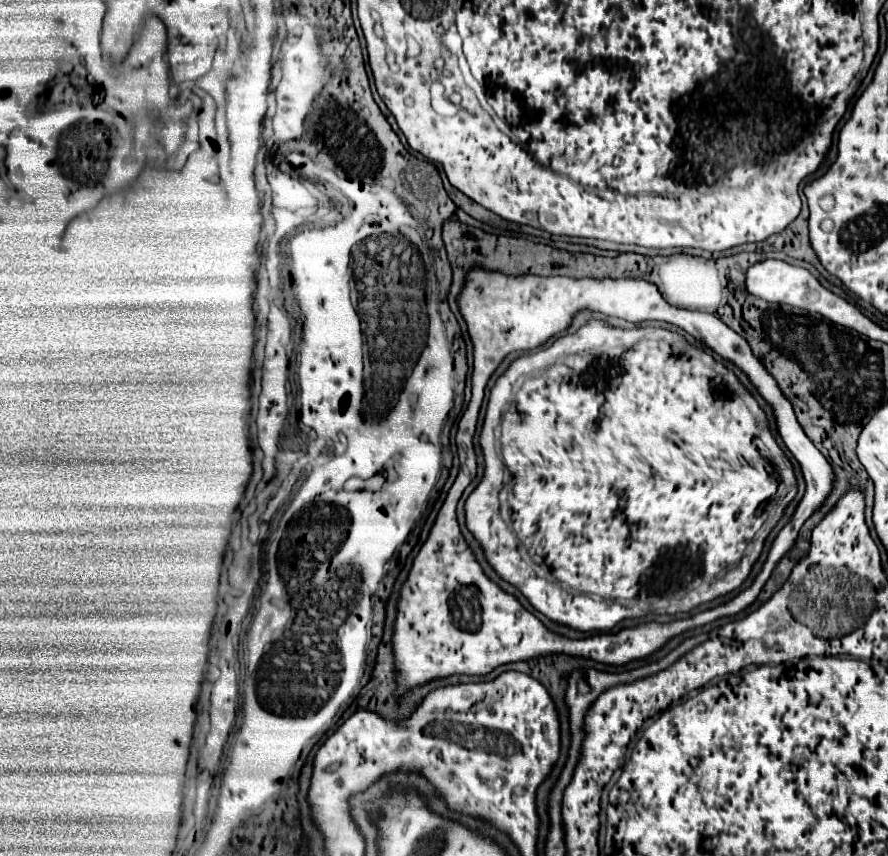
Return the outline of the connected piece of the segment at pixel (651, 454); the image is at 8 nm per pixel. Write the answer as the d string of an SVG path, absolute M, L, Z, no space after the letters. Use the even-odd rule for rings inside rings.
M589 321L585 327L581 327L574 334L566 334L554 341L549 347L537 350L539 351L530 354L529 352L524 353L515 360L498 378L491 390L479 438L484 456L483 481L475 487L475 491L469 495L469 499L465 503L467 527L475 535L475 539L479 539L479 543L483 545L487 561L493 565L493 569L505 581L515 585L529 599L529 603L537 611L541 611L545 617L549 617L557 623L569 625L573 629L581 629L581 631L613 629L619 621L629 619L629 617L643 617L647 611L653 611L653 613L691 611L693 607L697 607L701 603L713 601L715 597L737 589L745 581L745 577L749 575L753 563L760 557L765 540L775 527L775 521L781 517L783 509L787 507L787 503L797 493L795 477L793 477L793 471L791 471L791 465L789 465L785 453L775 445L775 439L769 433L767 423L761 417L761 413L753 413L751 407L745 403L745 401L755 401L755 399L737 381L737 377L731 371L727 371L721 363L717 363L711 355L689 345L679 333L671 333L671 331L659 329L659 327L615 329L615 327L603 325L599 321ZM571 350L573 350L575 357L568 357ZM562 358L567 358L565 365L555 365L545 375L541 375L539 379L526 381L527 378L539 375L547 370L547 367L562 361ZM504 414L503 425L505 425L505 421L511 423L513 435L511 435L511 439L503 441L503 449L501 449L503 459L501 459L500 455L496 454L495 448L492 448L492 443L494 442L495 427L501 424ZM509 467L511 467L511 475L513 475L513 485L511 485L513 529L507 527L507 523L503 521L501 511L499 511L499 491L503 487L503 473ZM759 505L774 505L774 508L772 511L767 509L767 517L763 517L763 513L759 513ZM521 551L525 551L525 555L529 555L531 559L539 559L543 565L547 565L553 571L553 575L557 579L565 581L571 589L563 589L561 585L539 577L525 563ZM607 565L611 565L609 575L605 571Z

